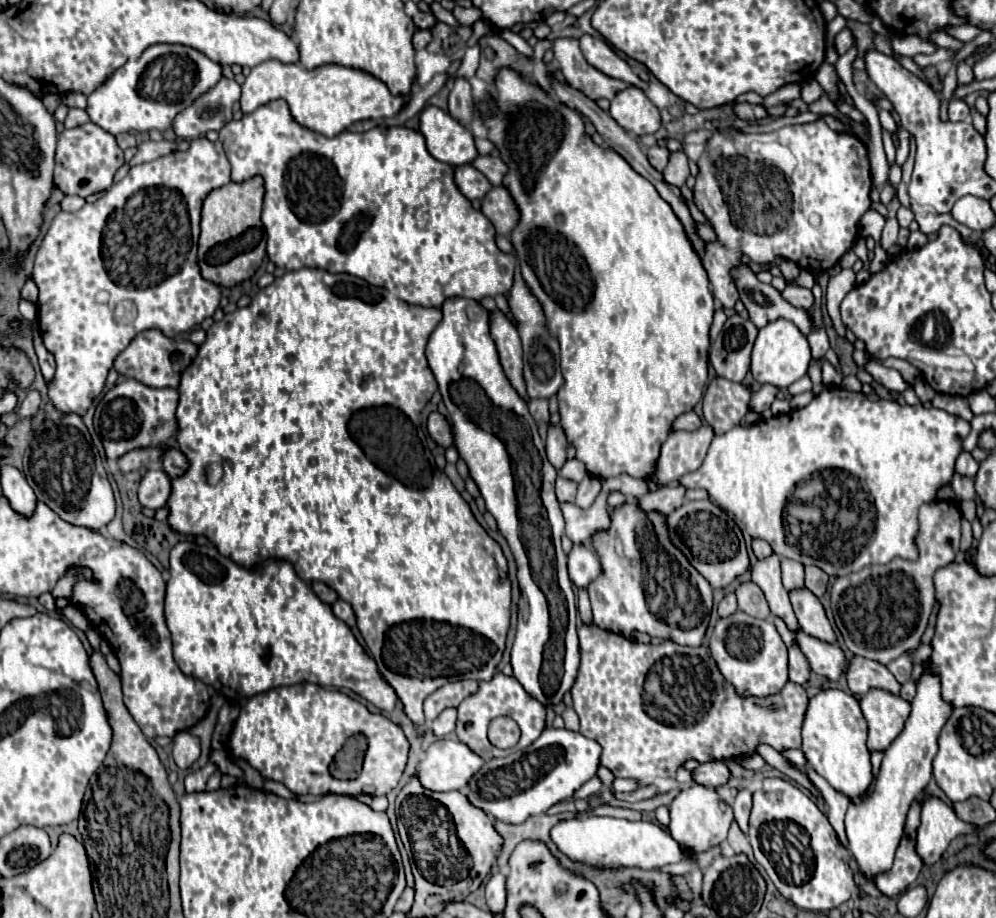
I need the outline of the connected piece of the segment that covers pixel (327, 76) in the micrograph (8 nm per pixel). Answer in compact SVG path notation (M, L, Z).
M275 59L263 61L251 69L243 83L241 109L243 113L251 113L273 99L285 99L299 125L325 137L337 135L355 121L395 117L407 103L405 97L391 95L391 91L377 77L361 69L343 65L321 65L317 69L305 69L299 67L299 63L287 65Z

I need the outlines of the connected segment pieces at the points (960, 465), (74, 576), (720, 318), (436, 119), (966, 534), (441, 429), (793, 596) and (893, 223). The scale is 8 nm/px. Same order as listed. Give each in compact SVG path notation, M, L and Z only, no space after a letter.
M961 451L959 457L957 457L957 471L961 475L965 475L965 477L975 477L977 469L979 469L979 463L971 457L971 453L969 451Z
M69 567L67 573L57 581L55 589L53 589L53 597L65 597L65 599L71 599L73 595L73 587L77 585L77 582L82 579L87 579L87 581L95 581L93 577L93 571L87 569L87 567Z
M716 309L713 323L710 328L710 342L711 344L716 340L723 329L723 325L727 320L727 316L725 315L722 309Z
M429 105L421 111L419 131L427 141L429 153L443 163L459 167L477 157L471 131L439 107Z
M962 518L961 520L961 542L960 542L960 550L966 552L972 546L973 536L972 536L972 527L969 521Z
M431 413L429 421L427 421L427 431L433 437L433 441L441 447L451 447L453 445L453 431L451 425L447 423L447 419L441 413Z
M805 587L793 589L789 593L789 599L791 599L791 605L793 605L795 617L799 621L799 627L805 633L809 633L809 635L813 635L821 641L835 643L835 633L833 633L833 629L827 621L825 609L819 603L819 599L815 595L811 595L811 591L807 591Z
M887 219L885 227L883 227L883 233L881 233L881 247L883 247L885 251L895 245L895 241L897 241L897 231L899 231L897 219Z

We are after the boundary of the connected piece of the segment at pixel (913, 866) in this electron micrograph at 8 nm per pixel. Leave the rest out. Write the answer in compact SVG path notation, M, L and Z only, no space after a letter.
M913 801L909 807L909 813L907 813L903 839L895 853L893 867L889 871L877 873L873 879L873 885L889 899L897 899L917 879L917 875L923 869L923 861L915 851L919 823L921 823L921 803Z

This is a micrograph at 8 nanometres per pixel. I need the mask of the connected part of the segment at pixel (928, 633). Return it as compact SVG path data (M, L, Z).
M936 602L933 608L933 611L931 613L931 616L929 618L929 623L926 631L924 632L922 636L922 644L930 643L934 633L935 633L935 623L936 623L936 617L937 617L937 611L939 610L939 603Z

